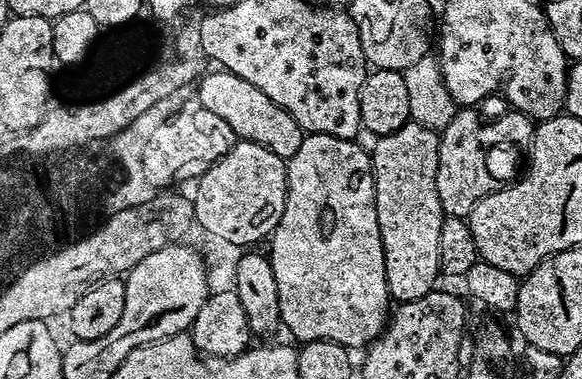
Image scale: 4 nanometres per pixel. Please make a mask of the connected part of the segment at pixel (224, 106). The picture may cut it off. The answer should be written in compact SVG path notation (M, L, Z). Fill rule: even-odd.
M208 71L198 79L198 104L213 111L218 118L225 119L239 139L257 143L261 147L273 151L273 155L284 159L289 159L295 154L297 147L301 147L305 136L297 119L293 119L293 115L289 115L289 111L277 107L277 103L273 103L273 99L269 99L269 95L265 95L265 91L253 87L253 83L245 83L245 79L226 71L215 72L219 73Z

